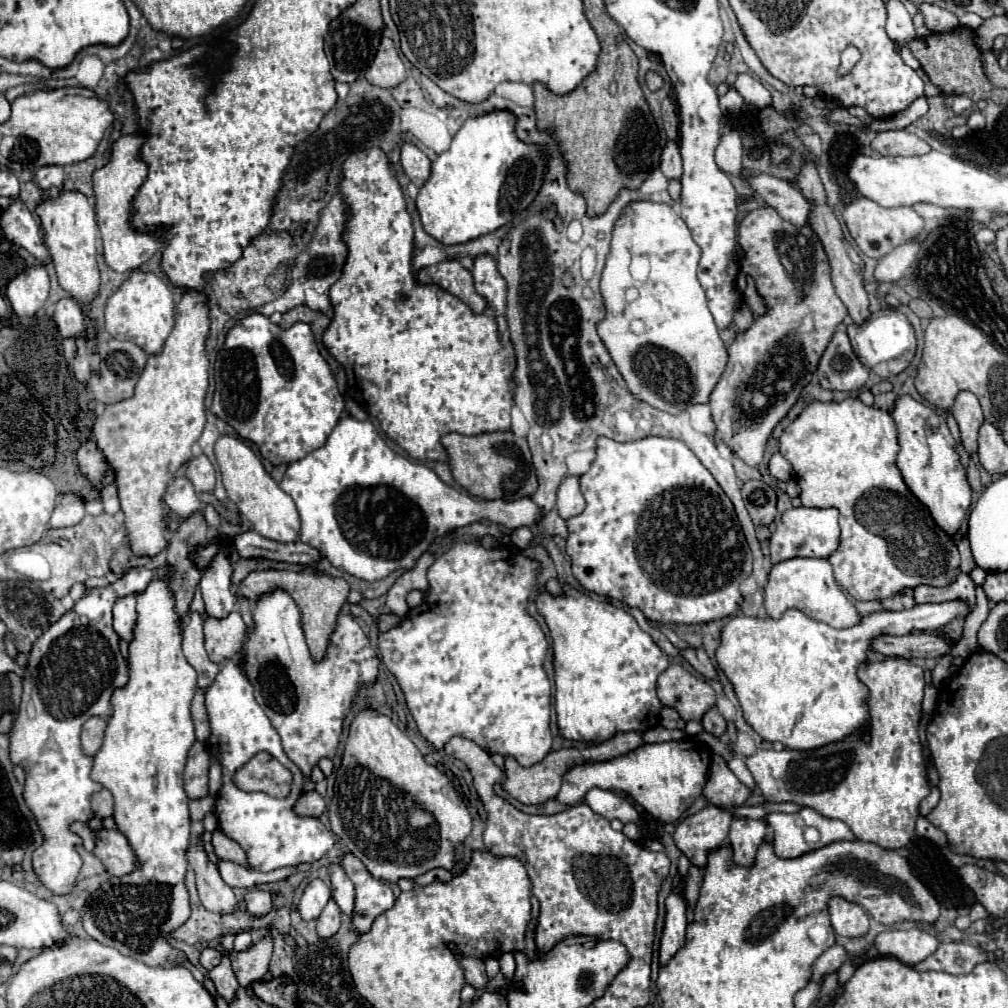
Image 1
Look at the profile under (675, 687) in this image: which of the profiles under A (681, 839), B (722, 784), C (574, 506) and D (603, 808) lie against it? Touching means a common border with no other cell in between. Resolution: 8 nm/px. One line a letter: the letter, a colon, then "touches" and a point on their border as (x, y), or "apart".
A: apart
B: apart
C: apart
D: apart

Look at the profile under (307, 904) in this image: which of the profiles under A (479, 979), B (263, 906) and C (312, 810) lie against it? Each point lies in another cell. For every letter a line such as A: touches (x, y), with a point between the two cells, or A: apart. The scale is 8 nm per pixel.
A: apart
B: apart
C: apart

